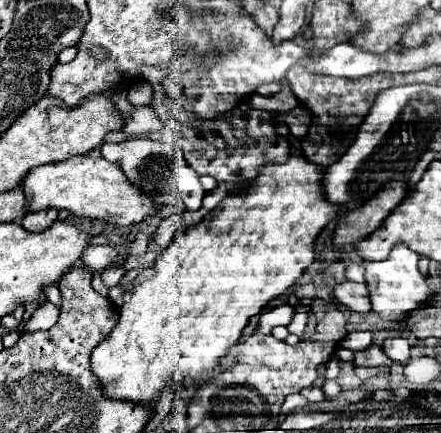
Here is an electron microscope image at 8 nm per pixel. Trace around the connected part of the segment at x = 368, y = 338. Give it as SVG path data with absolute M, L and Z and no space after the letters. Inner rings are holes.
M353 332L353 334L347 334L341 344L349 350L367 350L373 344L373 334L371 332Z

